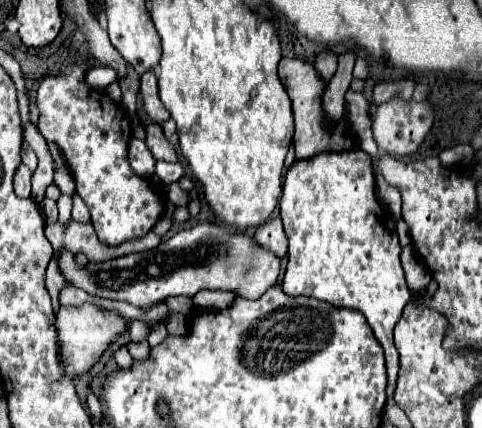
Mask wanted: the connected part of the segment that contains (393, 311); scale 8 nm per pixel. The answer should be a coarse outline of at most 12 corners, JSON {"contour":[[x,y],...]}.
{"contour":[[370,156],[294,160],[282,290],[362,312],[398,380],[414,300]]}

